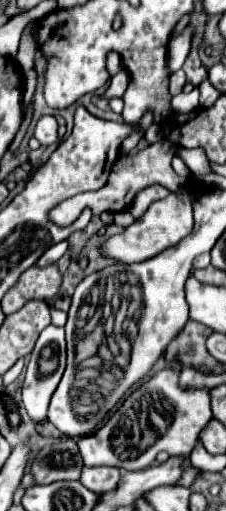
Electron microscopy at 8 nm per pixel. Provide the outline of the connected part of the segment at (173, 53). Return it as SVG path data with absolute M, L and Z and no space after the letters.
M186 27L174 41L170 41L170 47L168 47L168 67L170 67L170 73L178 71L190 51L190 37L192 37L192 29Z

